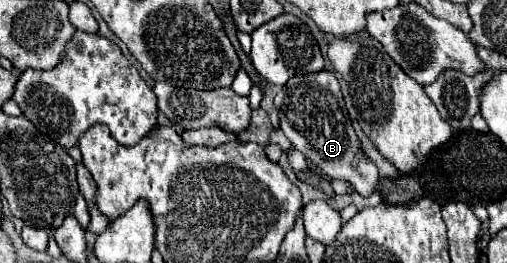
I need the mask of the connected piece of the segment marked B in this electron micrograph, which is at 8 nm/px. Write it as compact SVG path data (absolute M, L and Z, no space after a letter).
M318 71L312 75L296 75L292 77L284 89L274 99L278 111L280 111L280 129L282 133L292 141L294 149L302 151L304 157L314 163L326 177L330 179L342 179L354 185L354 189L360 195L370 195L378 187L378 167L368 159L368 155L362 151L362 145L354 133L352 121L348 117L348 111L344 107L344 99L340 93L340 83L330 71Z

